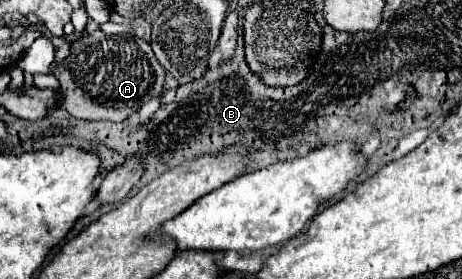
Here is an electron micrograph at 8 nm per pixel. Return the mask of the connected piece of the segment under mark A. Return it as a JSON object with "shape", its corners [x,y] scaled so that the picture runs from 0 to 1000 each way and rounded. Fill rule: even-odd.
{"shape":[[[210,108],[197,129],[162,151],[154,194],[110,237],[110,258],[132,294],[136,337],[128,380],[162,423],[271,437],[331,344],[357,330],[357,244],[340,222],[318,143],[279,122],[232,129]]]}

